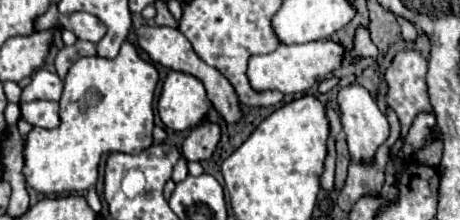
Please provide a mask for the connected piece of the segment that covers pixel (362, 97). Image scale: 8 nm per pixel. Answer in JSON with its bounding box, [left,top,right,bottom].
[336,83,388,161]

